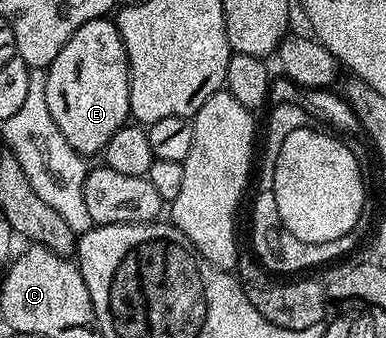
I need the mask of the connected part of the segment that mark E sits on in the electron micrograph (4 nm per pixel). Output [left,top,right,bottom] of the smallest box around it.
[46,17,130,155]

